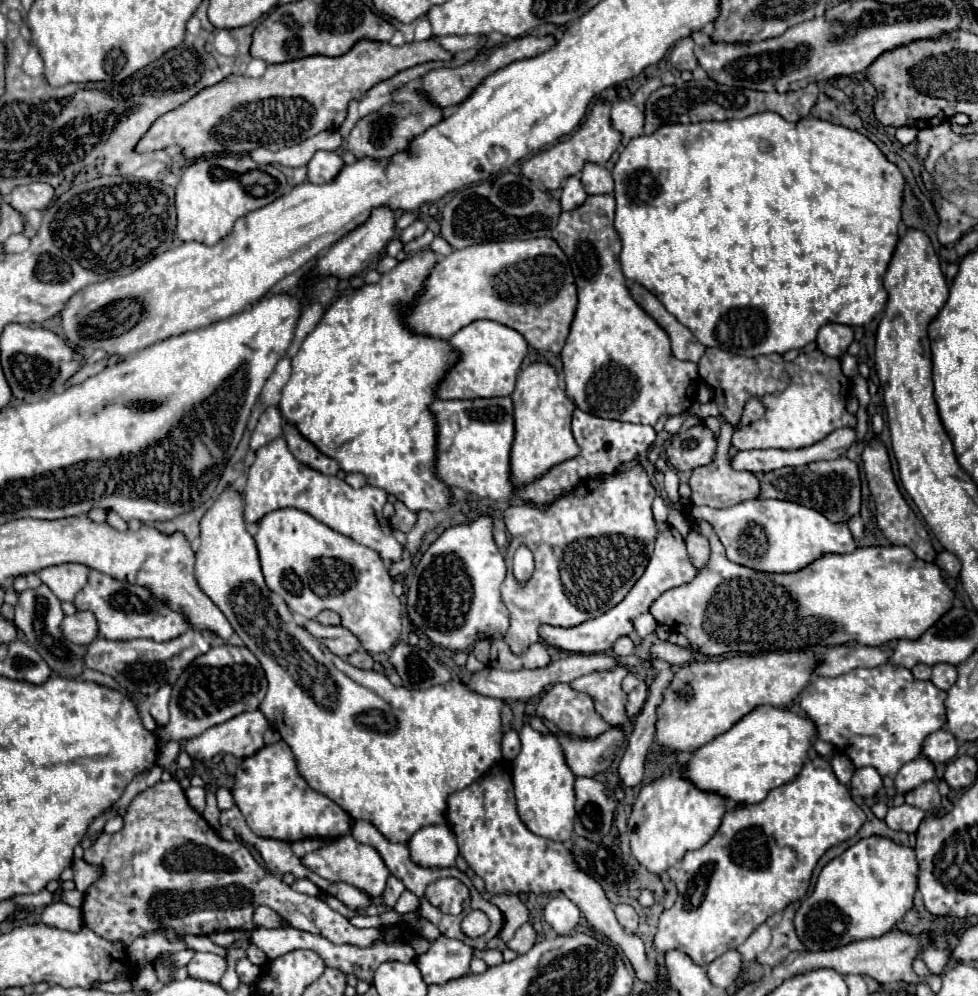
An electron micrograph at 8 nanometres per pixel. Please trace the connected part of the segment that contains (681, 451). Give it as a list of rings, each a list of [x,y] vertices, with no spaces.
[[[696,424],[686,432],[676,434],[670,448],[666,450],[672,466],[680,472],[710,464],[714,460],[714,452],[716,440],[706,424]]]

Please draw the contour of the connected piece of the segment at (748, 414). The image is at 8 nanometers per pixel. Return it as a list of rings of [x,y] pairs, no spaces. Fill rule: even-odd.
[[[752,398],[752,400],[746,404],[746,408],[744,408],[742,422],[744,422],[744,424],[748,424],[748,422],[754,422],[754,420],[762,418],[762,414],[764,414],[764,406],[760,404],[760,400],[758,400],[758,398]]]

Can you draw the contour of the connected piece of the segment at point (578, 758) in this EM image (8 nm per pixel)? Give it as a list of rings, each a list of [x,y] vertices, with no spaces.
[[[612,728],[604,732],[596,740],[580,740],[580,738],[568,738],[560,736],[560,742],[564,744],[566,762],[572,768],[576,776],[596,776],[610,768],[612,760],[622,754],[626,732],[624,728]]]

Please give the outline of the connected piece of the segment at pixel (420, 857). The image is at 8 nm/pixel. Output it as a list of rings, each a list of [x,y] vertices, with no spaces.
[[[446,824],[420,828],[410,838],[408,848],[412,860],[426,868],[450,868],[458,856],[456,838]]]

